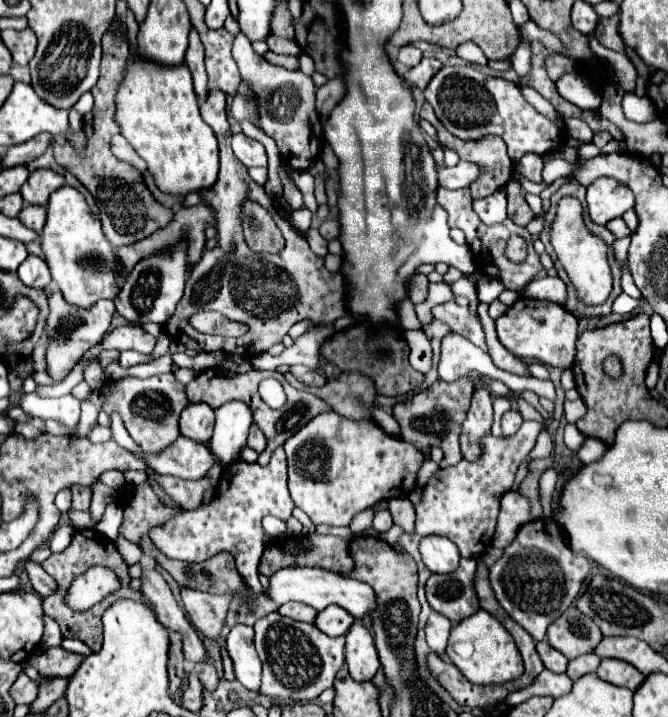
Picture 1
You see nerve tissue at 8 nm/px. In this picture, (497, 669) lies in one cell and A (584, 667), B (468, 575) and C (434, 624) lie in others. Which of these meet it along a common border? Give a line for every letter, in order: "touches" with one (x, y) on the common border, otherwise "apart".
A: apart
B: touches (466, 617)
C: touches (448, 639)

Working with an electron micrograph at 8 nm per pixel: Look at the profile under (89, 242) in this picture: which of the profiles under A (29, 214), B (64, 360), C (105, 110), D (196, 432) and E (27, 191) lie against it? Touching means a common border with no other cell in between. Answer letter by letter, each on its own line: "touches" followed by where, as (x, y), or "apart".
A: touches (45, 220)
B: touches (76, 305)
C: touches (107, 239)
D: apart
E: touches (53, 192)

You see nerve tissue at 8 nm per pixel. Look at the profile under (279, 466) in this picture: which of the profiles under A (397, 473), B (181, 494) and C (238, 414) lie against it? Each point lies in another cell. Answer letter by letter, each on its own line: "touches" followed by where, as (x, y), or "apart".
A: touches (287, 476)
B: touches (191, 509)
C: touches (232, 462)

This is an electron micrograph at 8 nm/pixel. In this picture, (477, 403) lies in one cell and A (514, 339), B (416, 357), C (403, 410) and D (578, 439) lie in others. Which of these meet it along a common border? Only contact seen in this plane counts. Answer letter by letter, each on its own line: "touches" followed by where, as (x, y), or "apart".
A: apart
B: apart
C: touches (462, 423)
D: apart

